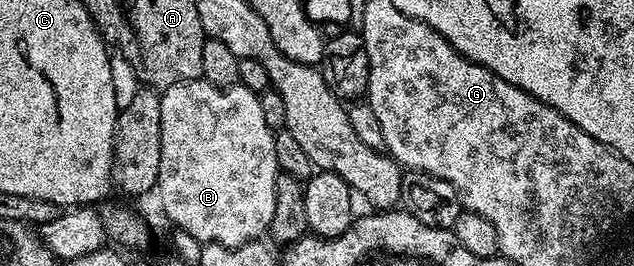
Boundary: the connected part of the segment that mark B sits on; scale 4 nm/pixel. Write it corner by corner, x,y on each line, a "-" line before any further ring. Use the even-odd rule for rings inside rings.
204,79
184,81
167,87
161,93
161,154
159,155
159,179
155,190
161,196
161,209
174,221
173,225
193,236
200,243
222,245
228,249
239,247
248,241
264,238
269,231
271,215
275,215
275,183
278,175
275,155
275,130
267,127
263,111
259,108
259,96
252,93
246,85
236,84
229,89
220,89

